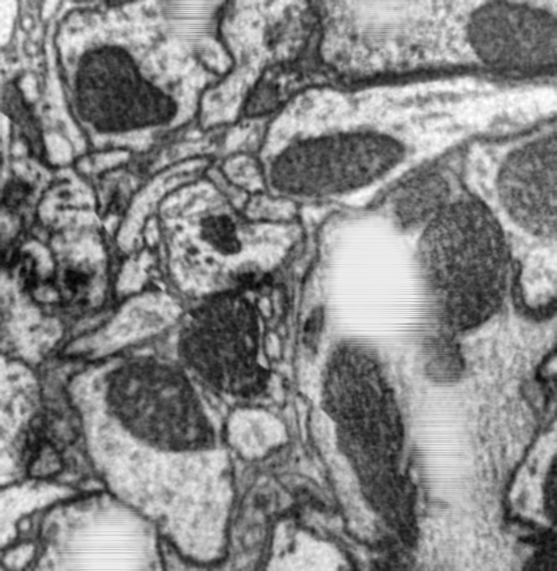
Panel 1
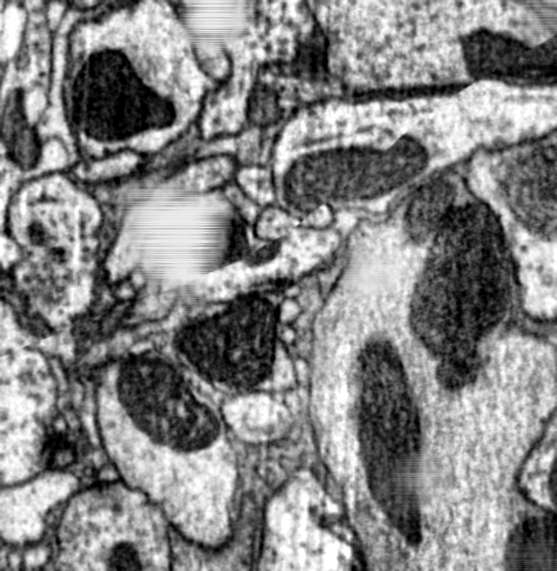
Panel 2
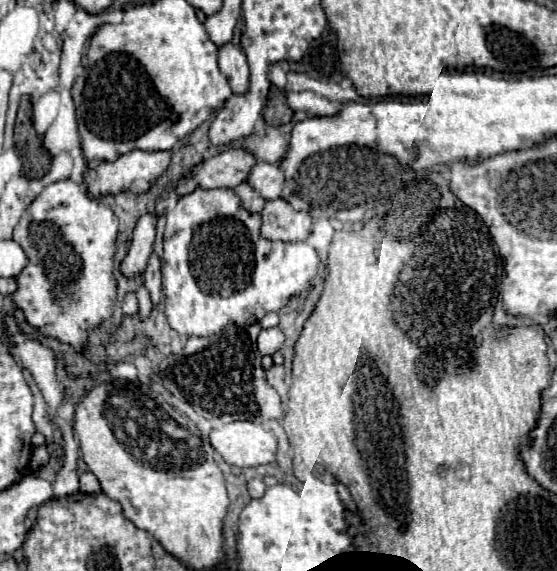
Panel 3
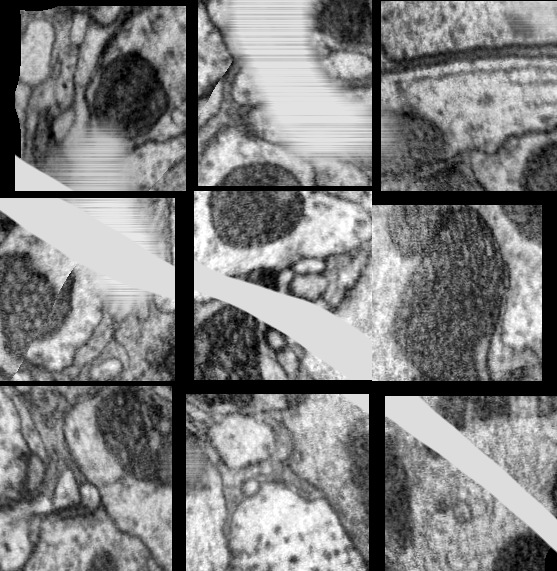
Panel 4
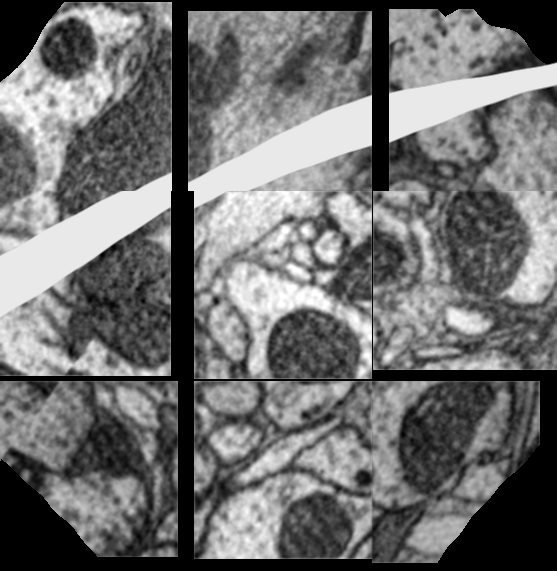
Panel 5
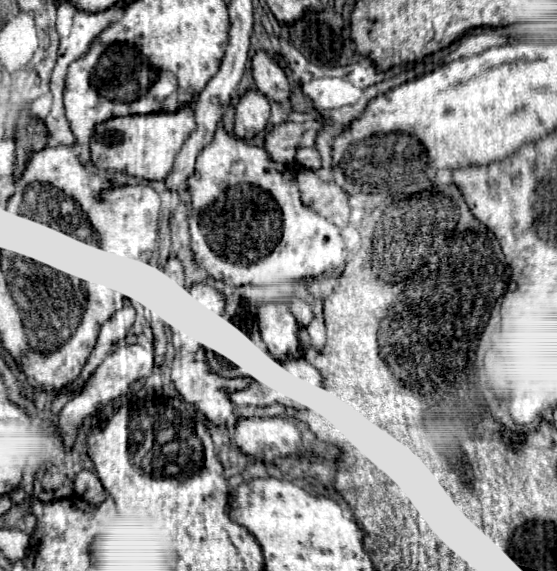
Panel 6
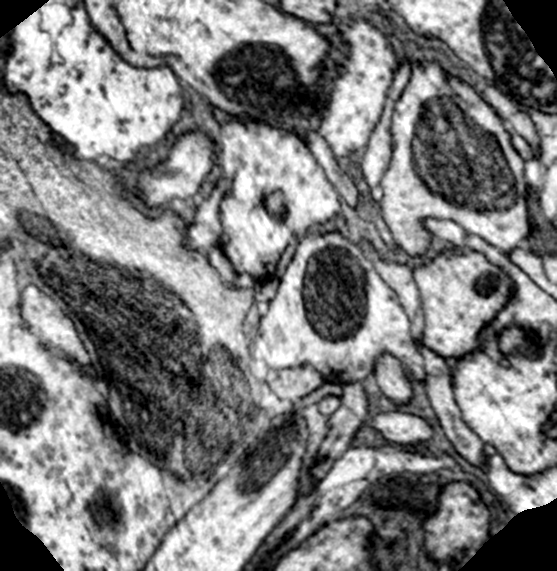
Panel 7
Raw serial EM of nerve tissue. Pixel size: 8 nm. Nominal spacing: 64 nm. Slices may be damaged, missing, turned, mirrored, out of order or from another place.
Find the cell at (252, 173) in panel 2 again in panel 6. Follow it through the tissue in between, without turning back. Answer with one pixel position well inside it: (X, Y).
(308, 159)

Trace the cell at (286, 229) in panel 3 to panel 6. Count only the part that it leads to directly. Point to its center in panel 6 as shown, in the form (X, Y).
(328, 199)

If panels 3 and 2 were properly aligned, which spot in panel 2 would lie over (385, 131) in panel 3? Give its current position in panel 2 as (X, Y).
(378, 127)

